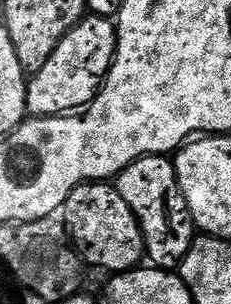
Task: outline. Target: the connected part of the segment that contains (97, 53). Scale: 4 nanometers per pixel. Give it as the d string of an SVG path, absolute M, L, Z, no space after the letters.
M85 16L54 48L37 74L28 84L28 114L32 116L64 116L92 103L107 78L116 58L117 23L111 18Z

